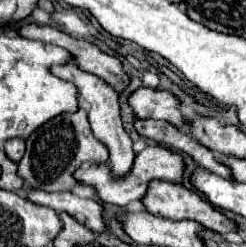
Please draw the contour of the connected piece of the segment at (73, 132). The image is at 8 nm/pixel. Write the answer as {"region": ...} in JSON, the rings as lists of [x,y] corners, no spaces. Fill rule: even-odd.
{"region":[[[79,108],[77,112],[59,114],[51,118],[47,124],[39,126],[29,138],[27,138],[27,150],[25,156],[19,162],[19,176],[31,186],[45,192],[59,192],[59,190],[73,190],[73,184],[79,182],[73,178],[73,172],[87,160],[95,162],[107,162],[109,150],[105,144],[101,144],[89,126],[87,112]]]}

